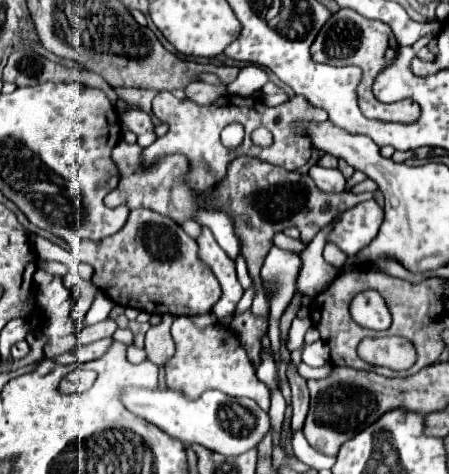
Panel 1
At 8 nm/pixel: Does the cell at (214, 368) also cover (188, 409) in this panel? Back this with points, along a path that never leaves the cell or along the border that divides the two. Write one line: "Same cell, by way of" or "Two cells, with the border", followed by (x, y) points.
Two cells, with the border (167, 389), (180, 392), (180, 394), (183, 394), (190, 400), (197, 400), (204, 392), (219, 390), (228, 396), (251, 398), (257, 403)

